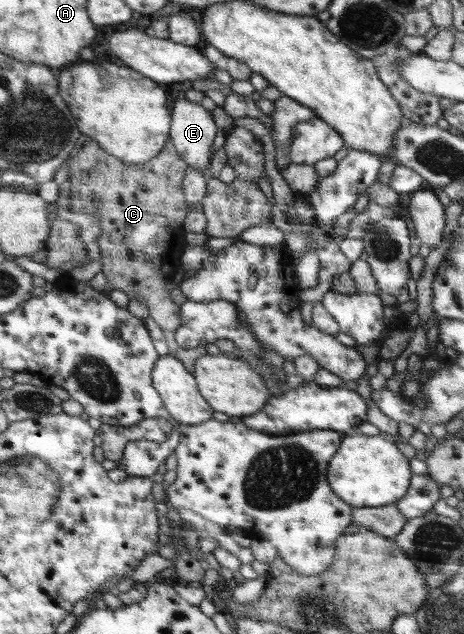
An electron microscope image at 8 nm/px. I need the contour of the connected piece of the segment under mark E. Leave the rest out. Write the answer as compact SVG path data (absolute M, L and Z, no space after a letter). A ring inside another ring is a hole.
M187 98L175 102L173 126L170 129L171 143L188 169L199 172L206 180L210 175L212 146L217 131L212 113L201 104Z

